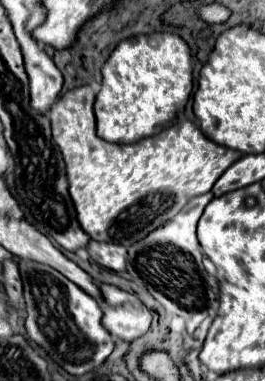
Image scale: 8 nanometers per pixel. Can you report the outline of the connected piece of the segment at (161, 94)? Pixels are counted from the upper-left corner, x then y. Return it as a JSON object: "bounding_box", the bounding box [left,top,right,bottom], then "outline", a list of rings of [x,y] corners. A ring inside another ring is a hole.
{"bounding_box":[96,33,192,143],"outline":[[[150,33],[124,39],[102,67],[102,87],[96,95],[98,135],[110,143],[134,143],[138,139],[160,133],[182,117],[192,93],[192,51],[188,43],[176,33]]]}

